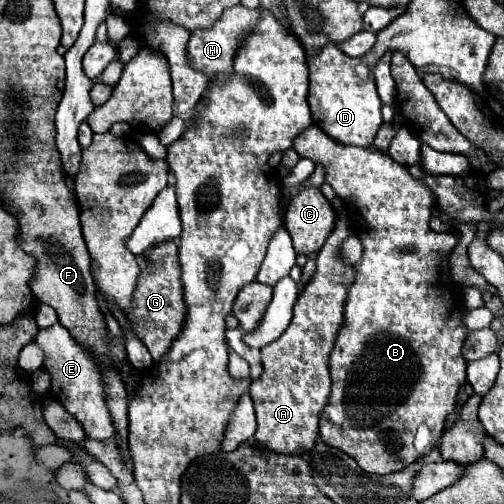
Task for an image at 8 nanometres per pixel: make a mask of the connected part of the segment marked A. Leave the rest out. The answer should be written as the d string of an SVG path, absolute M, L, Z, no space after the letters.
M337 217L329 239L317 253L313 279L299 291L289 327L279 339L261 349L263 373L251 381L249 393L257 413L255 441L269 451L303 455L311 453L319 439L319 415L331 395L329 353L343 325L347 291L355 283L355 267L341 259L341 245L349 235L349 221Z

